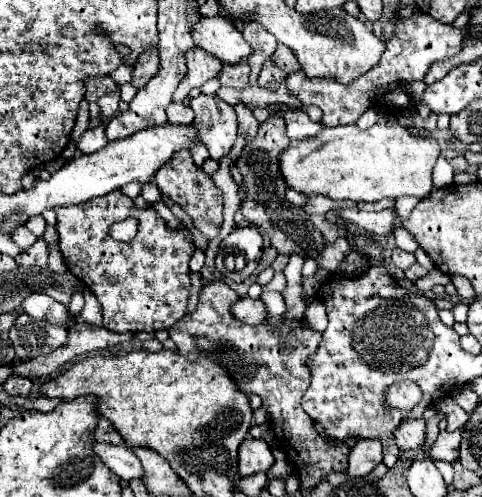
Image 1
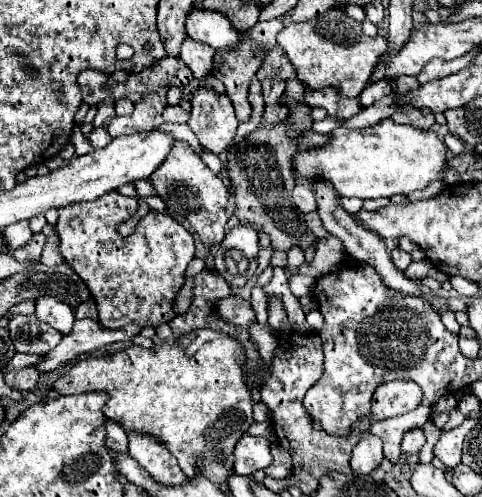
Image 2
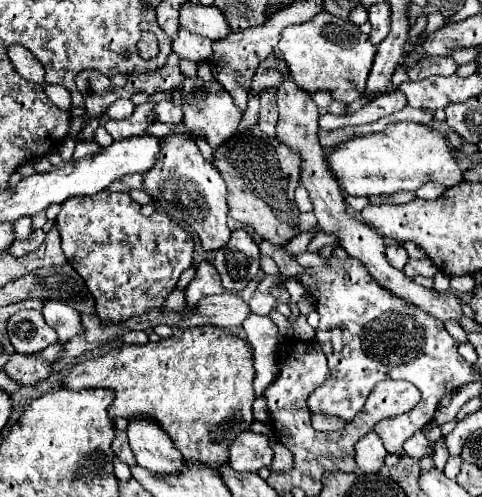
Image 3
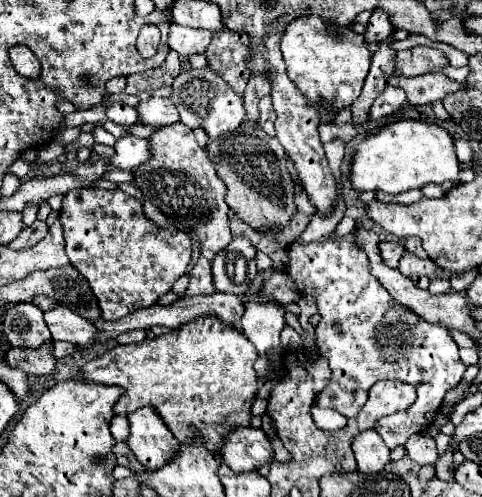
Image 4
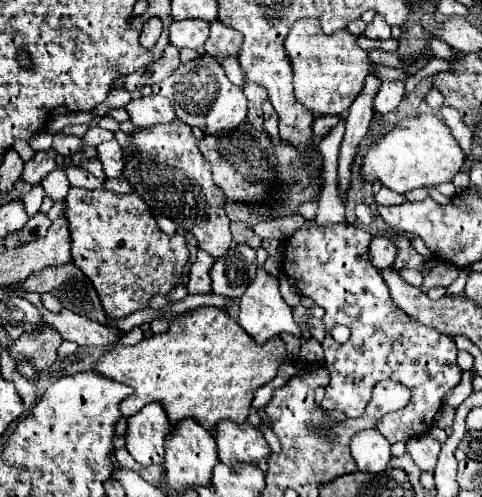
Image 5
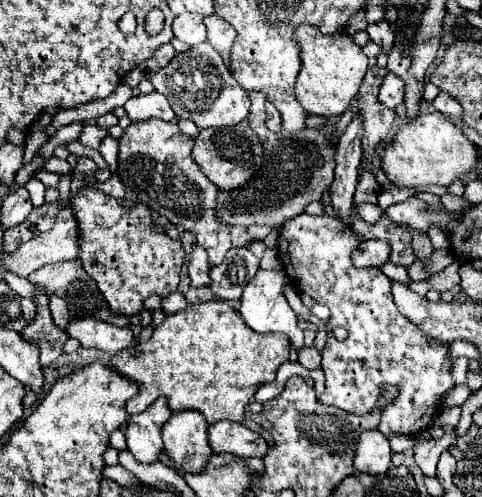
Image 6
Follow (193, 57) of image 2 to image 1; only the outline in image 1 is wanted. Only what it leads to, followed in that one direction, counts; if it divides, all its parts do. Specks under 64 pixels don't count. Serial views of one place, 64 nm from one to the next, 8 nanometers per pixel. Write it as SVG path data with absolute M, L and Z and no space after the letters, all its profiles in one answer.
M202 48L188 52L188 74L178 84L174 100L184 100L192 88L200 88L206 80L218 78L220 72L222 72L222 64L214 56L208 56Z

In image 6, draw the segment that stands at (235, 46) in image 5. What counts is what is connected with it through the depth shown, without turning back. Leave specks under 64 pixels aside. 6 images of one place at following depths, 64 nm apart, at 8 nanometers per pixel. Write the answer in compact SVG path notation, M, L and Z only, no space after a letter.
M206 16L204 24L208 30L206 42L222 56L226 68L230 70L232 68L230 66L230 50L232 50L232 44L236 40L236 30L226 20L220 20L218 16Z

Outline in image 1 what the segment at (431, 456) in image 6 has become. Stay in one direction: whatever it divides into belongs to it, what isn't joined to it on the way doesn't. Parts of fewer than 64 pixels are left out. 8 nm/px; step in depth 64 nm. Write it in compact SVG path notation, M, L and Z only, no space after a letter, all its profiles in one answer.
M404 418L394 430L394 440L400 450L416 450L424 444L424 420Z

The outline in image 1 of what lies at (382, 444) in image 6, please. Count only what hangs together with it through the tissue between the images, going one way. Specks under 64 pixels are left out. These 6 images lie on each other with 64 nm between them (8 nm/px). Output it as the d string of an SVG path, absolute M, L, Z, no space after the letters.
M358 438L356 446L348 454L346 474L352 478L364 478L382 462L382 444L372 438Z

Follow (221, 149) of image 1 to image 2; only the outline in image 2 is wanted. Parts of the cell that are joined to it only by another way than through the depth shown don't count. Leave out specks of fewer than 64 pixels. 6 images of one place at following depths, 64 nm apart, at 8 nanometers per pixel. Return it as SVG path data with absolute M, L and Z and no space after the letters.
M198 86L192 92L190 104L190 130L196 134L200 144L212 154L224 152L230 146L238 128L234 106L228 100L228 96Z

